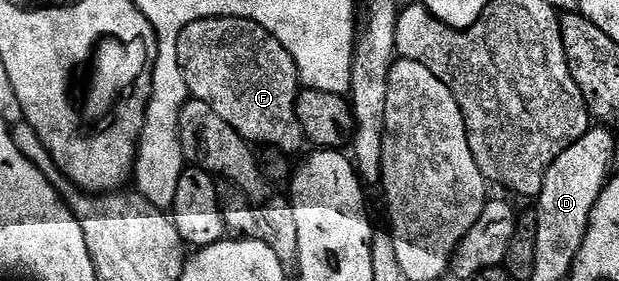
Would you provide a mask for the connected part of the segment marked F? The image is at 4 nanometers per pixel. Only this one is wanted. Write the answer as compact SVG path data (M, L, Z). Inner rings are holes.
M246 18L195 20L195 24L187 24L187 28L183 28L177 55L190 95L196 101L211 104L211 108L215 108L215 112L223 116L231 128L235 128L240 138L261 148L281 150L290 156L296 155L296 150L306 145L305 133L297 119L297 65L295 60L291 60L287 48L283 48L283 44L279 44L271 32Z

